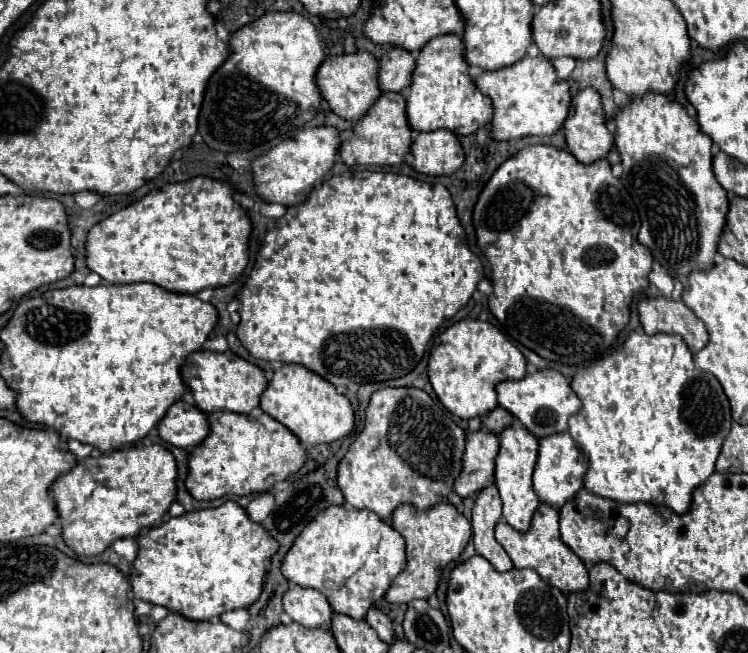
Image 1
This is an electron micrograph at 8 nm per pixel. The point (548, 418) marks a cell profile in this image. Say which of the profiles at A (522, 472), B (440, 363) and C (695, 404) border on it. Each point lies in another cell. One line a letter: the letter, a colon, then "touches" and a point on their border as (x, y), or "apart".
A: touches (527, 429)
B: touches (504, 381)
C: touches (579, 399)

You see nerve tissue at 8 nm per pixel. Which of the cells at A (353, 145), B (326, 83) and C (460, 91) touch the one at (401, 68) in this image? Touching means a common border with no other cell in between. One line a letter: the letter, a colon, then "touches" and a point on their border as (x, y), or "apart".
A: touches (394, 91)
B: touches (378, 75)
C: touches (411, 74)

